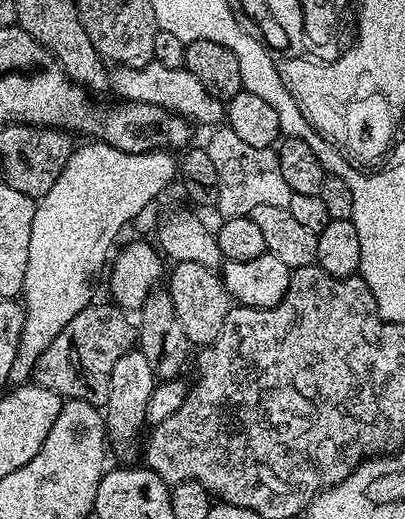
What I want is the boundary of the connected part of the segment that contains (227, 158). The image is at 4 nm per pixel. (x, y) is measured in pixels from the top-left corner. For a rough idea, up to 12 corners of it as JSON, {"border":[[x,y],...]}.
{"border":[[227,126],[207,143],[219,174],[216,211],[288,208],[293,192],[273,148]]}

